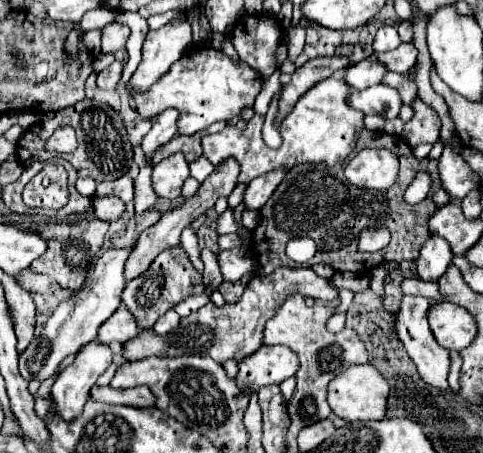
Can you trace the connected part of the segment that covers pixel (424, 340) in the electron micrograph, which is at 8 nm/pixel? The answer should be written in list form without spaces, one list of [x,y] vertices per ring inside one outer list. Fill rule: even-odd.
[[[406,295],[400,303],[400,309],[398,313],[394,315],[396,317],[396,333],[398,333],[398,339],[404,343],[408,355],[412,357],[412,361],[416,363],[418,367],[418,373],[420,377],[432,385],[432,387],[438,387],[442,391],[448,389],[448,371],[450,371],[450,353],[440,347],[428,327],[428,319],[426,319],[426,311],[430,307],[430,301],[426,297],[412,297],[412,295]]]

